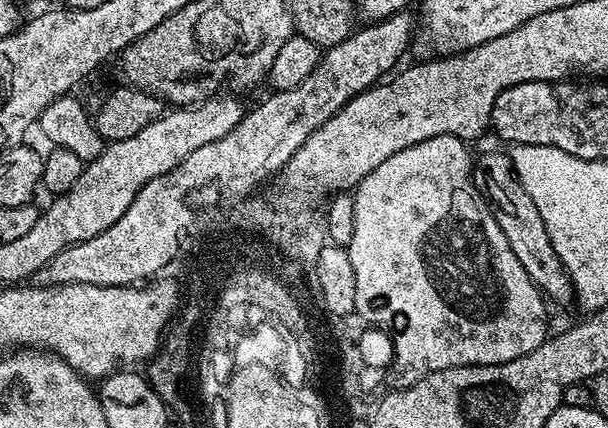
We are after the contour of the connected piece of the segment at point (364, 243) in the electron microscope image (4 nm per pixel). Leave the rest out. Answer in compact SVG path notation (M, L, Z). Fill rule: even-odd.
M453 135L430 137L418 145L410 145L402 149L402 153L394 153L394 157L386 157L378 169L374 169L354 189L354 213L352 214L352 236L346 245L350 265L354 265L354 301L355 314L363 322L374 328L387 331L393 341L393 361L391 386L397 391L414 385L422 377L442 369L455 367L481 367L482 365L498 365L506 361L514 361L514 357L522 357L526 353L534 353L538 345L542 345L550 334L548 328L548 311L546 300L534 285L530 273L522 269L522 261L514 257L514 249L506 241L502 229L498 229L498 221L492 216L492 208L482 194L481 188L472 184L472 167L474 171L474 155L468 152L469 144Z

